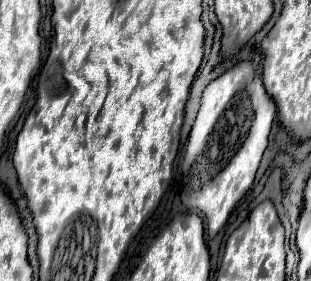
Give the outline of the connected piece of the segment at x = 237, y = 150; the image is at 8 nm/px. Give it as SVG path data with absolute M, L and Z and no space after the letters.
M241 61L233 65L215 81L211 81L203 91L201 107L193 123L193 129L189 133L189 139L185 145L185 157L181 163L181 175L183 175L181 203L187 209L199 209L205 215L209 237L215 237L223 229L237 201L251 189L255 181L255 173L259 169L261 155L267 149L267 139L269 139L273 119L275 119L275 103L265 93L263 83L255 81L255 69L251 61Z

